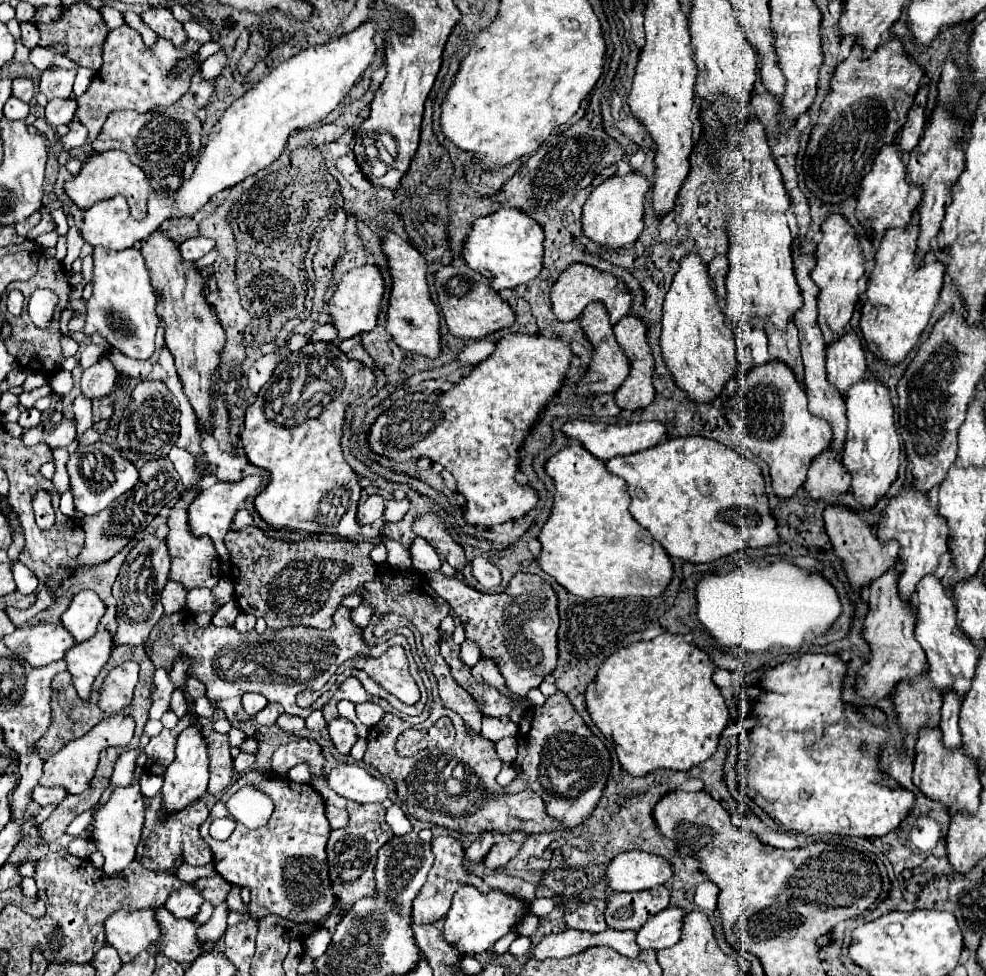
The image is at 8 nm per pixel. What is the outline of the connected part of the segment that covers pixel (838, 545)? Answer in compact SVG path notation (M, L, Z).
M830 506L824 510L824 524L826 532L830 536L834 554L844 562L846 576L850 580L850 586L854 592L860 592L866 584L880 578L884 572L888 572L898 562L898 544L882 544L874 536L874 528L864 524L858 514L850 512L842 506Z

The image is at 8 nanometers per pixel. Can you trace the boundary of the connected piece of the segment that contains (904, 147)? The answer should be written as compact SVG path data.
M922 86L914 98L914 104L908 110L908 120L902 126L902 134L898 138L898 146L902 154L908 154L920 140L922 130L924 130L924 106L928 98L928 86Z

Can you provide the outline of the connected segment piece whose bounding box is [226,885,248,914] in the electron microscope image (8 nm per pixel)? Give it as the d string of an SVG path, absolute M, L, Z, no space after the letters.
M232 885L232 888L227 896L226 904L230 910L240 910L244 914L248 914L248 908L242 904L240 900L240 888L238 886Z

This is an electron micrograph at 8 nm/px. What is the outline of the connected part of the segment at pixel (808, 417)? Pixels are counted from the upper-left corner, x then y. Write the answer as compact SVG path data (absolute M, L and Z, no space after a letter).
M770 360L764 366L752 368L748 378L740 382L736 394L726 400L726 408L728 408L728 424L734 430L734 434L740 436L740 442L748 446L754 456L758 456L770 466L774 496L782 500L792 498L796 490L804 484L806 472L812 460L830 446L830 424L826 424L826 420L822 420L820 416L814 416L808 412L806 392L800 384L794 382L794 376L790 376L790 368L786 368L786 364L778 364L776 360Z

